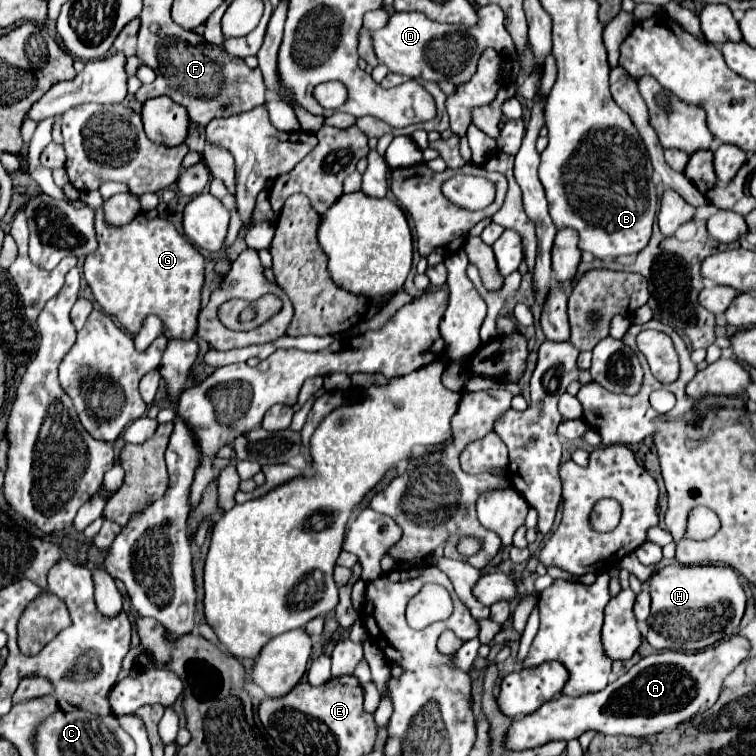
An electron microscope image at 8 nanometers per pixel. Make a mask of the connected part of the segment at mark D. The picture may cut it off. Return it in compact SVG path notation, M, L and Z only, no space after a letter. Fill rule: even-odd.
M484 5L478 9L478 25L446 25L428 19L424 13L392 13L388 23L372 33L374 53L392 73L400 73L412 79L442 81L448 79L454 85L464 83L476 73L476 61L486 47L500 53L514 53L516 47L504 27L504 11L496 5Z

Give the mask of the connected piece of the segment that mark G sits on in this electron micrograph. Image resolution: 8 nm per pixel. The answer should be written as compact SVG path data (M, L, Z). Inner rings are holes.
M100 207L94 209L98 249L84 261L84 277L104 313L114 315L132 335L140 331L148 315L158 315L164 323L162 335L168 339L192 339L198 327L198 313L204 287L204 257L182 237L176 227L162 217L148 219L144 213L122 227L104 223Z

